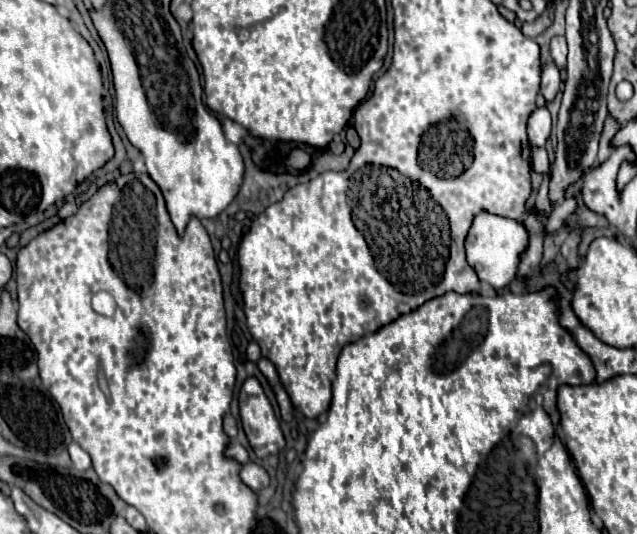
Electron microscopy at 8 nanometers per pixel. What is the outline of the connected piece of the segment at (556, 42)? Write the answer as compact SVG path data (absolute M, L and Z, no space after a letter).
M553 36L551 38L551 56L553 56L553 62L559 68L565 66L565 58L567 58L567 42L565 42L565 36Z

